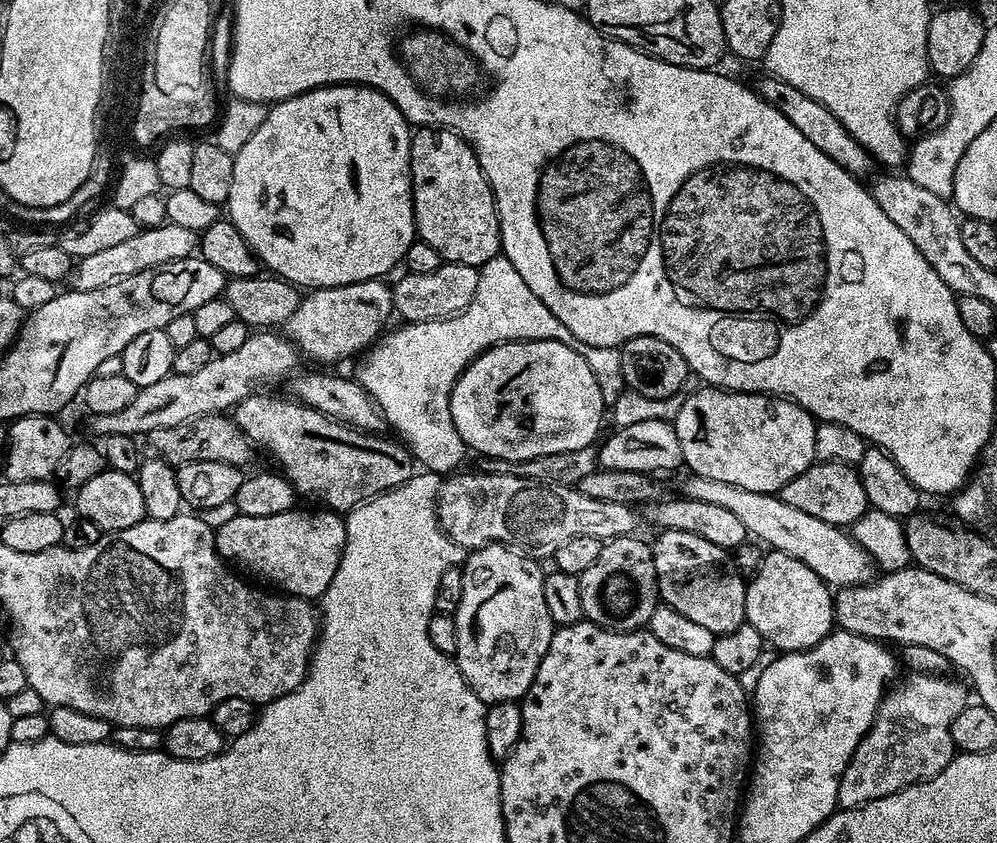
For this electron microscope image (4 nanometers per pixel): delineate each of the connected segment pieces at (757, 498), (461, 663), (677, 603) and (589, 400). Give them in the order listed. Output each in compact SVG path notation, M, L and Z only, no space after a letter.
M695 474L685 477L683 495L687 499L711 502L714 506L722 506L733 512L738 522L746 526L749 537L769 549L790 554L790 558L798 558L798 562L806 562L806 566L810 566L810 570L814 570L814 574L818 574L818 578L822 578L833 589L866 584L873 579L872 559L845 529L822 522L822 518L814 518L814 514L805 514L771 492L742 490L742 486L730 486L730 482L718 482L715 478L702 478Z
M488 544L485 548L474 548L467 553L466 559L462 565L462 596L461 601L454 613L454 619L458 626L458 650L454 657L456 664L460 667L465 681L469 684L471 690L482 700L484 705L493 704L494 702L510 702L511 700L523 701L524 695L530 690L534 674L550 646L550 638L554 631L554 623L550 616L550 610L546 606L546 597L543 593L545 569L540 569L535 559L518 552L514 548L508 547L507 544Z
M665 528L659 535L660 537L654 540L652 544L659 599L691 622L698 622L699 625L706 626L716 638L738 630L746 622L744 618L746 580L739 569L736 568L729 549L714 546L714 542L706 542L706 538L698 538L698 534L690 534L686 530Z
M513 340L485 350L457 378L450 394L450 418L465 449L473 448L481 457L518 463L592 446L600 423L606 420L606 401L594 370L570 346L553 340Z

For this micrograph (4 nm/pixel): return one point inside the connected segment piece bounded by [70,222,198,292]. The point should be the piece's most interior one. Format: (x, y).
(150, 248)

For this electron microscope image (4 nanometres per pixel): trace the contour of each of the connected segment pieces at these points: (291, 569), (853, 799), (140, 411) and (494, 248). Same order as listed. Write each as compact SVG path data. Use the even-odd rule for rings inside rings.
M335 510L300 511L270 514L268 518L232 514L221 528L215 529L216 551L221 560L237 569L245 568L249 577L257 576L281 593L319 601L334 582L334 574L338 574L338 562L342 562L346 546L346 520Z
M908 674L904 681L901 679L891 690L885 691L870 730L864 735L862 742L858 742L838 782L836 803L841 809L861 808L866 802L874 802L874 798L886 798L886 794L898 794L898 790L934 778L934 774L947 769L953 756L958 752L951 740L951 726L954 718L970 703L969 689L967 687L964 689L958 681L947 680L948 678L944 674Z
M256 330L246 338L246 342L242 342L240 349L231 354L213 355L212 360L206 362L202 370L194 370L194 374L173 372L159 382L139 389L130 406L122 406L118 414L98 414L92 416L90 422L97 437L110 434L139 437L140 432L151 434L154 430L178 426L194 418L224 414L235 409L247 396L263 389L260 388L263 384L287 381L297 371L299 360L302 360L302 353L287 335L276 330Z
M424 126L412 137L412 209L417 237L434 246L441 261L479 268L501 255L500 219L492 188L472 147L448 128Z

